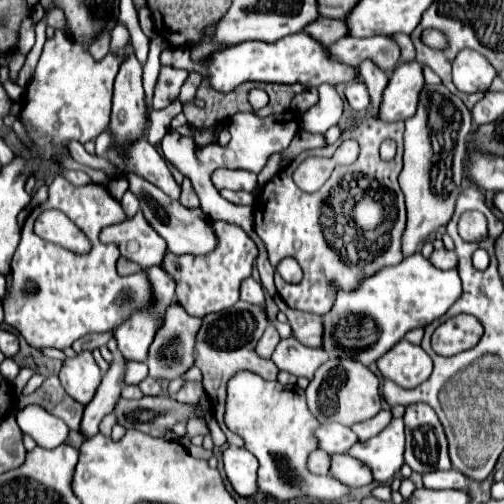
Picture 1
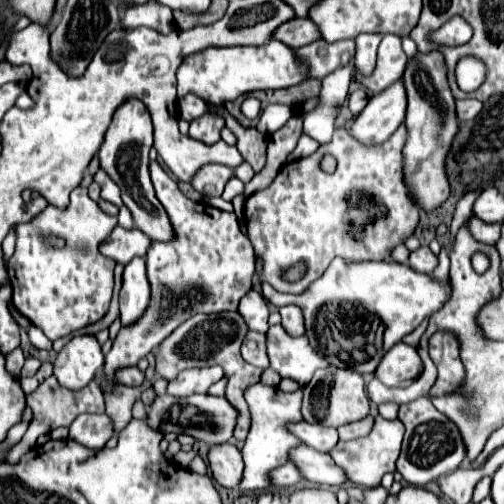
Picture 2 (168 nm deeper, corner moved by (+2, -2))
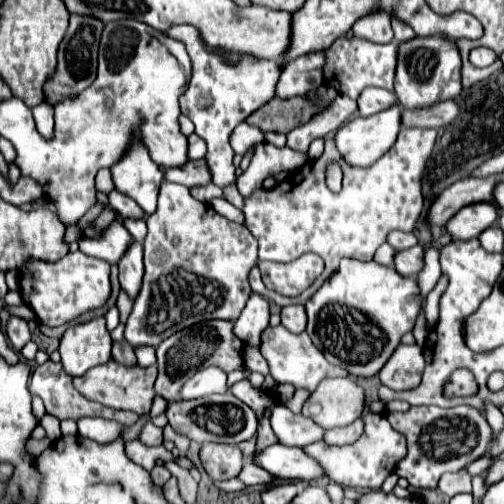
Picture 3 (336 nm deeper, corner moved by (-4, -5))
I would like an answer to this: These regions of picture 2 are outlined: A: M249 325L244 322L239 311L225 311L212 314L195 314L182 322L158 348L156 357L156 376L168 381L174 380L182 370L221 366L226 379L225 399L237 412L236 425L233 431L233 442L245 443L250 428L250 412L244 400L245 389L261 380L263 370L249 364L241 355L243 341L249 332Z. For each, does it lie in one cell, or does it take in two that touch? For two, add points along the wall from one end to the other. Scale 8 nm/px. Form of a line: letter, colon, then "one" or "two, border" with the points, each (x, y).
A: one

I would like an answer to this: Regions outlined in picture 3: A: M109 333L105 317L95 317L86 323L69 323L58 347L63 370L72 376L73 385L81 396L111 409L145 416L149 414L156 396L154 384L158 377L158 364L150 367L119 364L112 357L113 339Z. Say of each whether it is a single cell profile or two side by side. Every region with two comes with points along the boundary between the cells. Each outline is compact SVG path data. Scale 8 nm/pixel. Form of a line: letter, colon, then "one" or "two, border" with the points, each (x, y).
A: two, border (111, 355), (105, 363), (97, 364), (81, 375), (72, 378)

